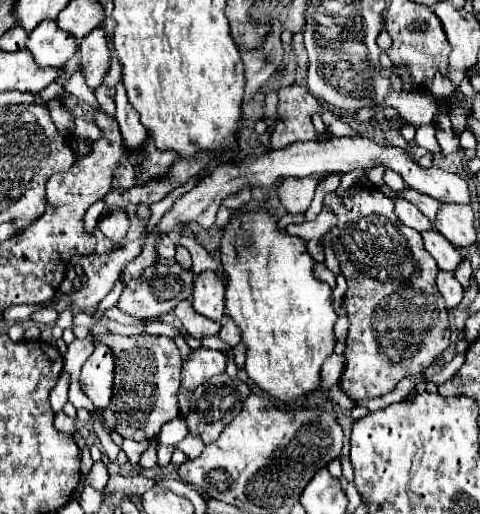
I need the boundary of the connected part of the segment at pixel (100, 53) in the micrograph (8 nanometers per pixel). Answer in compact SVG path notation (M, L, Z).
M93 29L87 33L79 47L81 53L81 71L87 79L89 89L97 89L103 83L103 77L109 69L109 45L103 29Z

